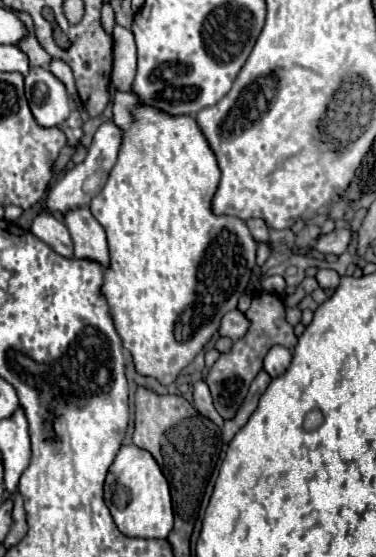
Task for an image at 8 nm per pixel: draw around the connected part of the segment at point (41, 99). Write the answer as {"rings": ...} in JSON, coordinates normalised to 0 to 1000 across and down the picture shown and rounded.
{"rings":[[[77,126],[66,136],[66,172],[88,212],[114,230],[162,226],[189,201],[189,180],[173,154],[130,126]]]}

